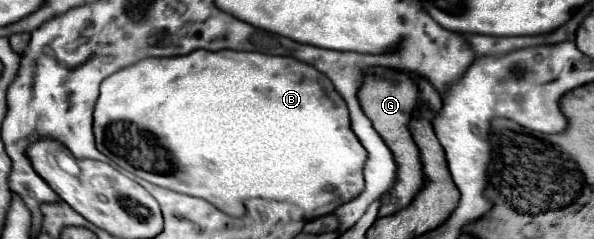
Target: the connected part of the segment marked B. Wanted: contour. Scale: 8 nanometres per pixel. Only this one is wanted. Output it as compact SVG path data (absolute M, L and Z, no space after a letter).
M192 51L188 55L176 55L176 57L146 57L134 65L128 65L114 75L106 77L100 85L100 97L96 101L94 109L94 135L96 135L96 147L108 157L108 151L120 159L126 161L134 167L136 175L142 177L142 169L150 173L158 173L160 179L146 179L150 183L156 183L160 187L168 187L172 191L184 193L184 195L196 195L218 209L224 209L224 213L232 217L242 217L244 207L242 203L252 197L262 197L262 199L274 199L274 201L290 201L298 207L304 209L306 219L322 217L332 213L338 205L344 205L346 201L352 201L362 193L364 189L364 163L366 163L366 149L358 141L356 133L350 127L348 119L348 107L346 103L334 101L330 95L334 93L332 85L324 79L320 71L316 71L312 65L302 63L292 57L276 57L276 55L266 55L266 53L248 53L248 51Z

